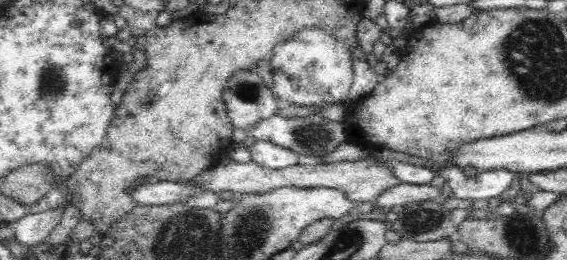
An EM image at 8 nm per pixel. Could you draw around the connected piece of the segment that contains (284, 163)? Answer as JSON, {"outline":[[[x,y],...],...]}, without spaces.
{"outline":[[[256,141],[248,149],[252,162],[268,169],[287,169],[287,167],[302,163],[301,157],[293,151],[283,149],[268,141]]]}

